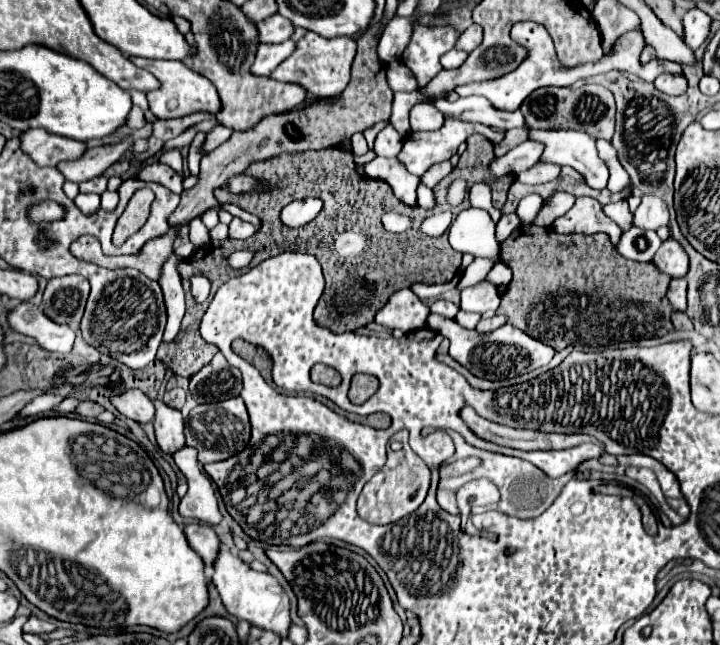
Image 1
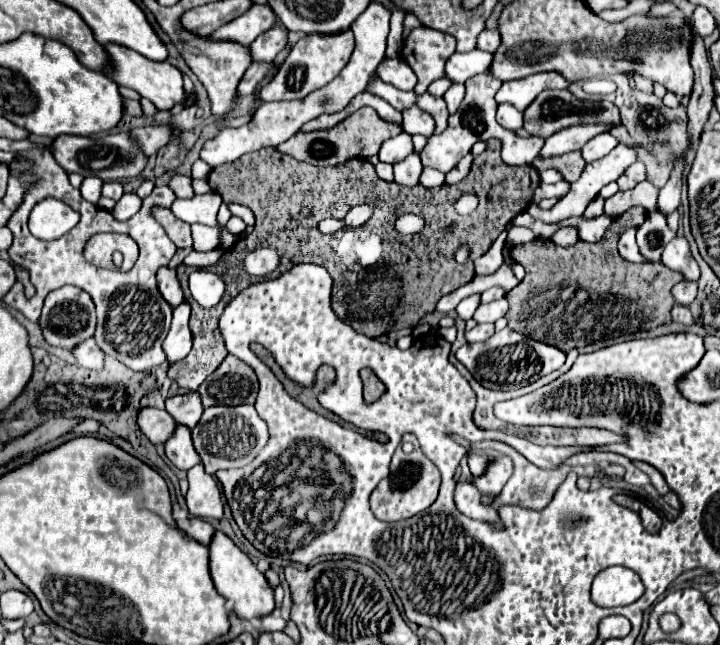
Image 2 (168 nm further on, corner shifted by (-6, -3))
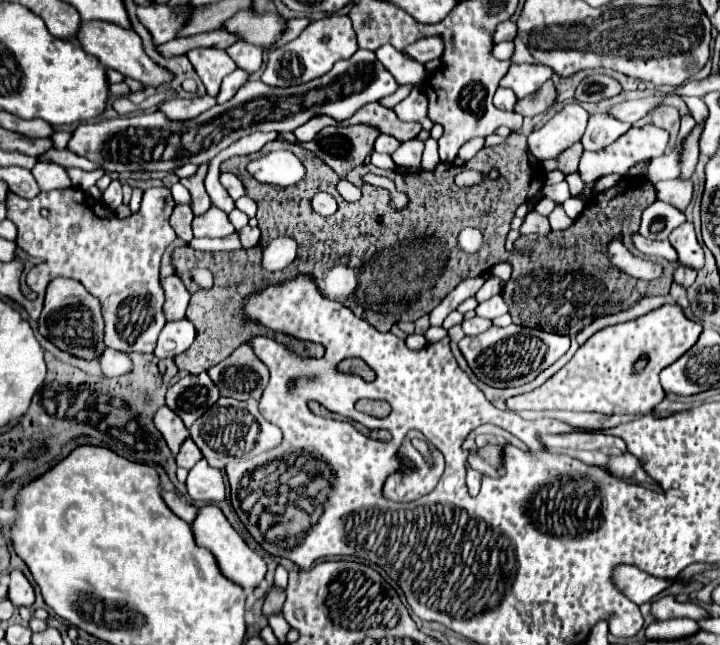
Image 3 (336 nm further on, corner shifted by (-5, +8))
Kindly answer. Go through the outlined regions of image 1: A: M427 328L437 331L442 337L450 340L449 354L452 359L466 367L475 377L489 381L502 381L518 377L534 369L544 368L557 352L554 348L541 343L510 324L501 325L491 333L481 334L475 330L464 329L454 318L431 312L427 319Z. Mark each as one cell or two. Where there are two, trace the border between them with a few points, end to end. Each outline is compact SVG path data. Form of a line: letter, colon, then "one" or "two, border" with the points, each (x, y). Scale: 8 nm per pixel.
A: one

